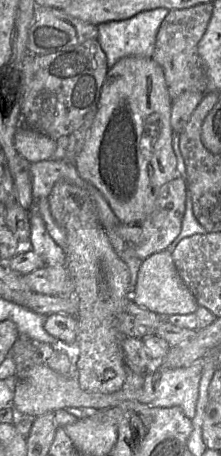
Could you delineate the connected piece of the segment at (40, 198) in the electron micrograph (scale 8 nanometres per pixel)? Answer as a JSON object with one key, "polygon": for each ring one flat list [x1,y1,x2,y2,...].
{"polygon":[[49,159,31,163,33,205,37,207,44,219,47,230,55,242,64,247,65,231,55,222,49,206,49,195,54,185,59,181,66,181,88,192,87,182,84,181,73,163,64,160]]}

